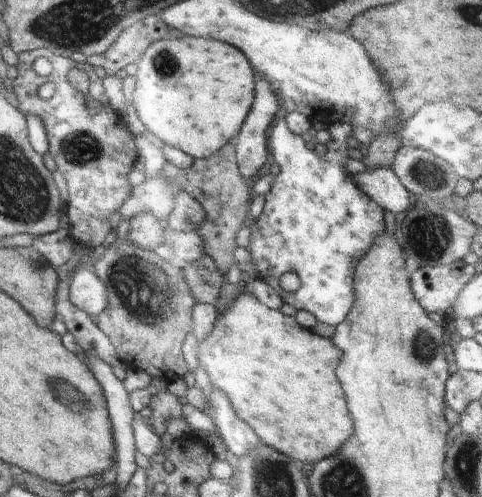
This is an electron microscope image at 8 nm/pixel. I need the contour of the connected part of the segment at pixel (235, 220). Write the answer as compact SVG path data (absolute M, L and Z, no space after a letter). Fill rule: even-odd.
M233 142L225 144L219 152L216 152L213 156L209 156L209 158L195 159L192 166L186 169L176 167L167 161L167 164L163 167L163 173L165 180L170 182L174 189L189 193L203 207L205 218L203 218L203 222L199 224L198 228L195 228L195 231L199 234L201 240L203 240L204 254L210 256L215 261L222 275L226 275L229 268L236 262L234 259L234 252L237 247L235 236L237 236L237 232L245 224L249 223L249 206L252 197L250 184L239 172Z

